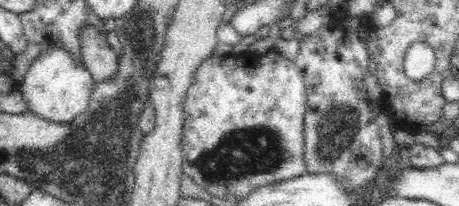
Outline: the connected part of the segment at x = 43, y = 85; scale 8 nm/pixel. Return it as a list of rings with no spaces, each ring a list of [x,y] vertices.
[[[57,47],[41,53],[32,61],[23,81],[19,83],[19,93],[26,111],[33,116],[55,124],[70,124],[79,113],[85,111],[95,85],[96,81],[85,66],[75,63],[64,49]]]

